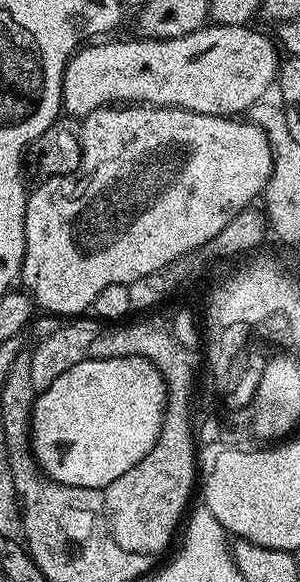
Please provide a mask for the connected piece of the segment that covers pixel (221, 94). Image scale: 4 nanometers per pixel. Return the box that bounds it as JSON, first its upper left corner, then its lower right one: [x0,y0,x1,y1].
[61,23,281,119]

